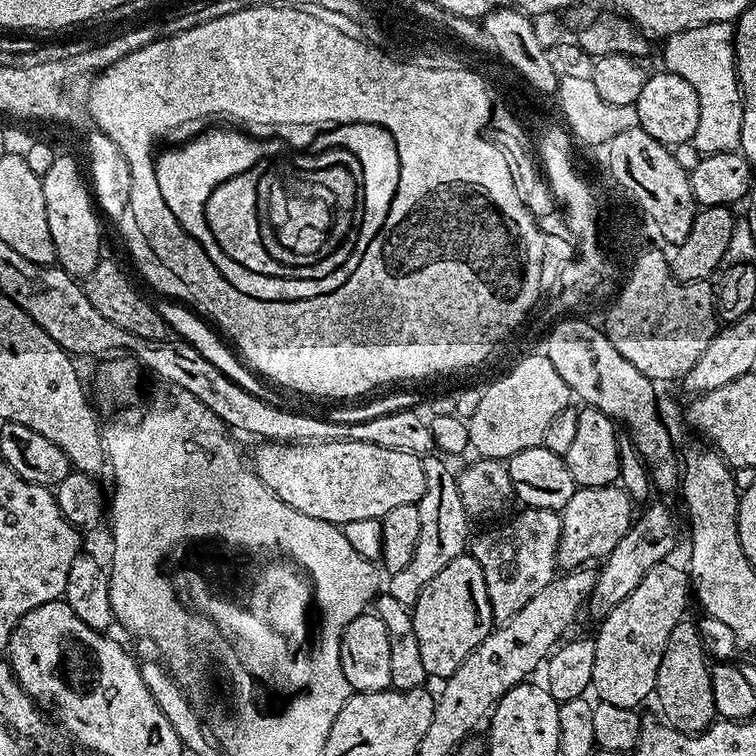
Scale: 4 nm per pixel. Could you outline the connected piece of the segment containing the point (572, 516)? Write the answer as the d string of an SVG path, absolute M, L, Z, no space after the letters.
M616 484L577 487L570 502L566 502L560 512L562 534L558 538L557 565L564 570L575 570L591 565L591 560L603 561L631 528L634 519L632 509L634 503L631 497Z

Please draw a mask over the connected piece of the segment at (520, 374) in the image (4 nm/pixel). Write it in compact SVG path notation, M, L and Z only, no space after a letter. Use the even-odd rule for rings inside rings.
M547 355L528 356L483 389L477 410L466 420L471 451L476 451L477 457L504 462L522 450L541 447L550 421L569 404L566 382L562 382L562 374L554 370Z

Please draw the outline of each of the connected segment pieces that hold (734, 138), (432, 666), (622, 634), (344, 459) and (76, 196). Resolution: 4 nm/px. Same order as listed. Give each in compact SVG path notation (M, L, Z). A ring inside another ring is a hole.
M704 24L700 28L691 28L667 37L664 48L663 67L676 75L681 75L697 91L701 114L698 130L691 143L696 146L697 153L734 152L739 149L742 134L742 110L744 99L740 96L740 86L736 79L736 45L732 24Z
M465 554L454 558L450 566L422 594L416 599L412 608L412 621L414 622L414 634L418 634L418 647L422 650L422 666L428 668L429 677L447 678L462 666L468 653L475 650L476 645L484 641L484 637L492 631L494 621L492 618L492 607L490 598L484 595L486 578L482 578L482 566L476 564L471 554Z
M673 562L654 566L610 614L599 621L600 633L594 636L594 674L592 688L599 699L610 706L639 709L640 703L656 690L659 666L667 640L676 623L685 619L684 607L690 604L687 571Z
M317 440L310 444L260 442L257 445L256 453L250 456L255 472L276 488L276 494L323 522L343 526L359 519L380 520L398 506L419 504L426 490L424 462L414 452L353 440ZM324 456L332 456L332 468L324 468Z
M56 155L54 166L50 166L50 170L46 170L42 177L42 194L46 198L46 222L50 222L50 238L54 242L56 264L74 277L86 278L99 266L102 259L101 217L98 215L93 193L86 183L85 173L80 173L74 157Z

